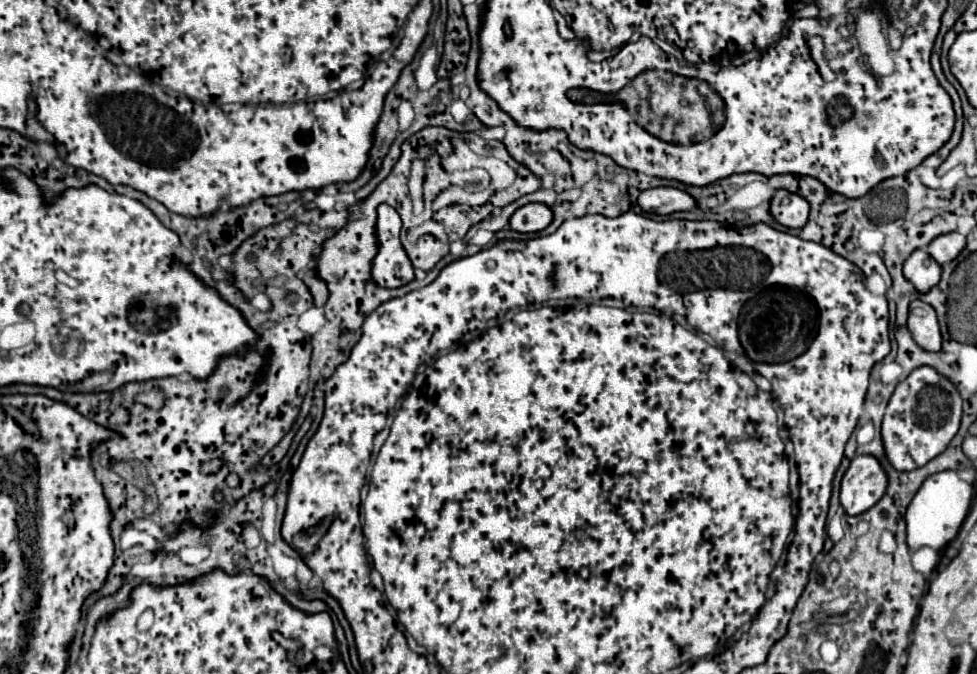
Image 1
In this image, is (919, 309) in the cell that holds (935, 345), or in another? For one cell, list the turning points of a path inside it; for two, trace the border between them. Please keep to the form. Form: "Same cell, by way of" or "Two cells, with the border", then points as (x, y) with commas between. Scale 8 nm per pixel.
Same cell, by way of (931, 324)

